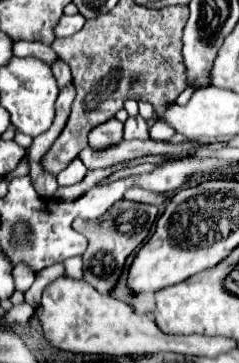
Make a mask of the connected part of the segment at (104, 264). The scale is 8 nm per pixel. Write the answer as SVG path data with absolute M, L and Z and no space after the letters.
M119 200L119 204L113 204L99 220L75 220L73 228L81 232L87 238L87 252L83 254L83 278L101 294L109 294L109 290L115 286L125 258L141 246L141 242L149 236L151 224L157 218L157 208L149 204Z

